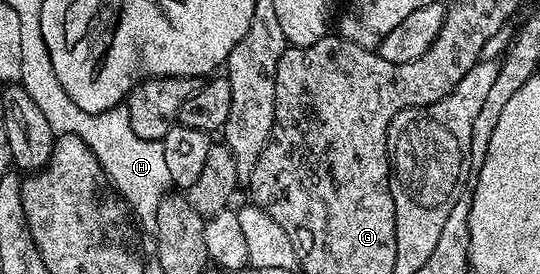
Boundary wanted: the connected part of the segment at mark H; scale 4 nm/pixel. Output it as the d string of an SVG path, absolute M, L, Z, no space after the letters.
M125 104L111 107L101 113L86 113L71 124L72 131L85 142L98 162L104 166L105 175L130 207L140 229L142 226L149 234L156 233L161 200L153 200L153 212L149 212L141 196L153 196L153 188L161 188L161 196L165 196L172 189L173 183L168 173L167 162L164 161L161 141L141 139L135 134L130 124L129 107Z

